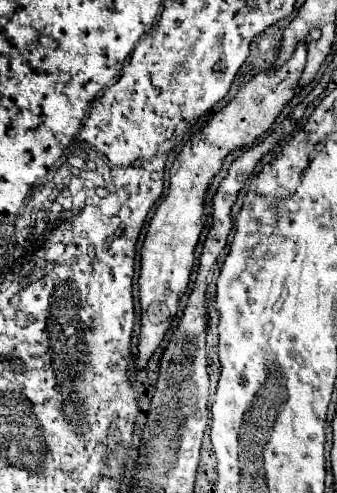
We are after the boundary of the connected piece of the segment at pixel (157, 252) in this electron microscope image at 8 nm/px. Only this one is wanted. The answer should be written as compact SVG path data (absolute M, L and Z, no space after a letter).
M301 42L295 48L291 60L283 62L279 68L267 68L255 74L223 110L215 112L209 118L203 130L191 136L191 140L183 146L177 160L173 162L169 170L167 196L155 210L141 248L141 270L139 270L141 336L139 336L139 358L137 358L139 368L145 368L147 360L161 344L165 332L171 328L171 322L179 308L179 298L187 290L195 260L195 246L207 220L203 208L207 186L211 184L213 176L219 172L225 156L231 150L251 144L275 122L281 108L295 94L295 88L299 86L299 80L305 70L305 62L307 62L307 44Z

